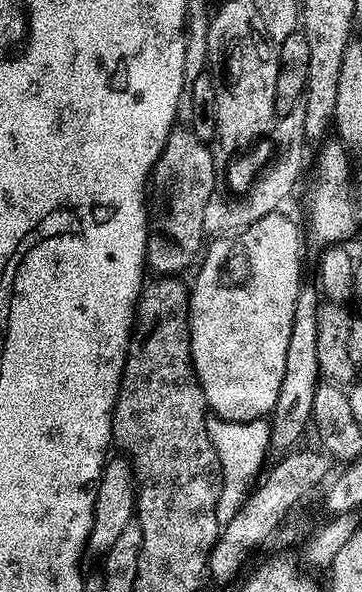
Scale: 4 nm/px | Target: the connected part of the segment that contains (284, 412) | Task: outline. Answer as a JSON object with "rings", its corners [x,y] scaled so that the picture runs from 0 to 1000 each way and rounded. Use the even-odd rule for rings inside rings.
{"rings":[[[840,481],[820,500],[809,554],[798,561],[798,588],[787,595],[787,635],[776,635],[776,662],[765,662],[765,682],[743,701],[749,750],[771,764],[801,762],[818,752],[812,747],[862,718],[865,669],[887,644],[876,615],[876,527],[887,497],[867,481],[859,483]]]}

